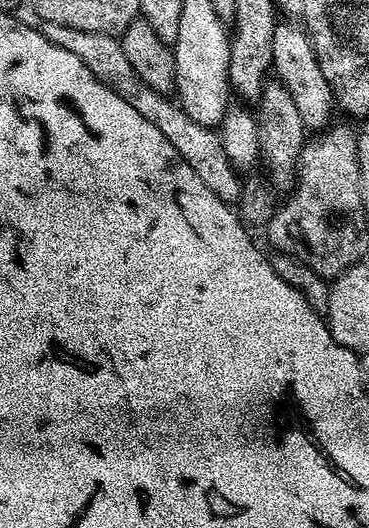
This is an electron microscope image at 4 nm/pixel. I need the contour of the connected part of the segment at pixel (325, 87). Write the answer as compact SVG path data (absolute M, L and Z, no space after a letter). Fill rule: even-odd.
M276 22L273 29L271 57L274 74L279 74L276 75L278 82L283 83L285 89L289 89L289 97L293 97L293 105L297 105L297 113L303 115L304 128L311 133L318 132L331 115L333 92L329 81L325 81L325 73L321 73L321 65L317 65L317 53L313 49L311 39L298 22Z

